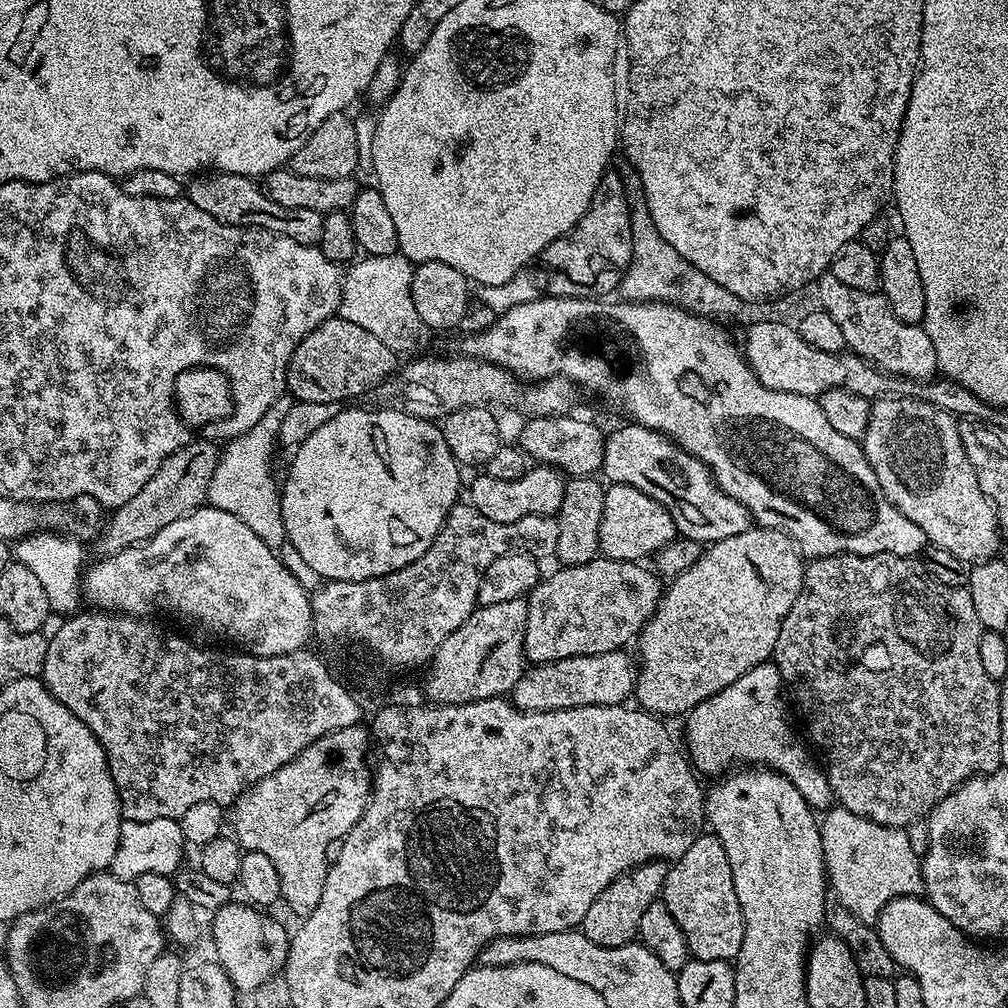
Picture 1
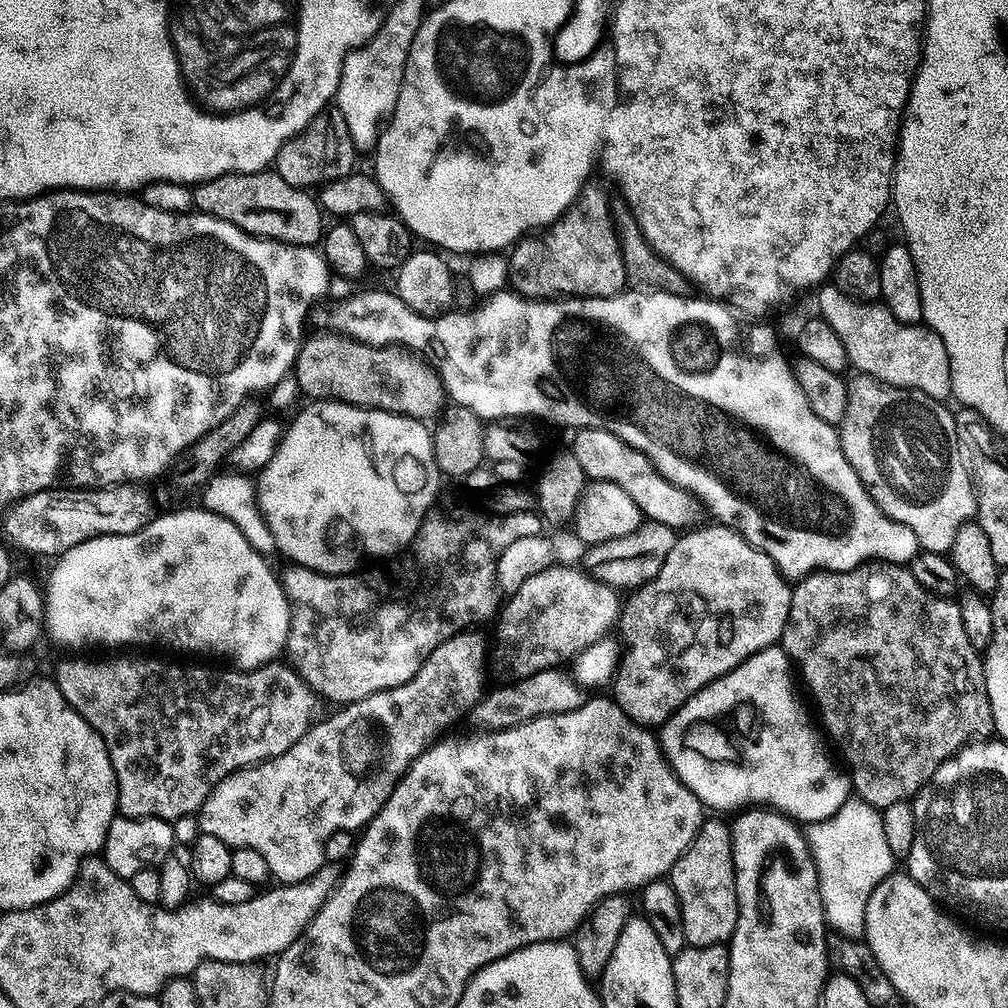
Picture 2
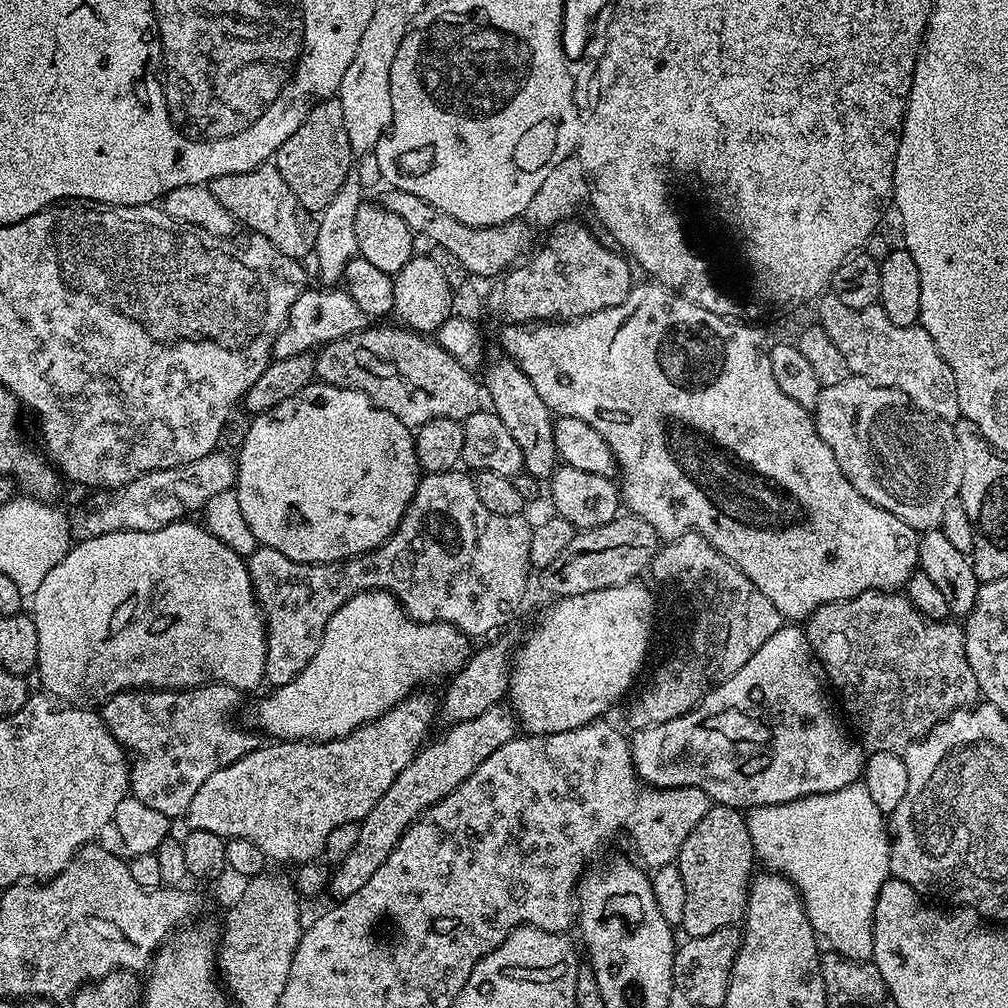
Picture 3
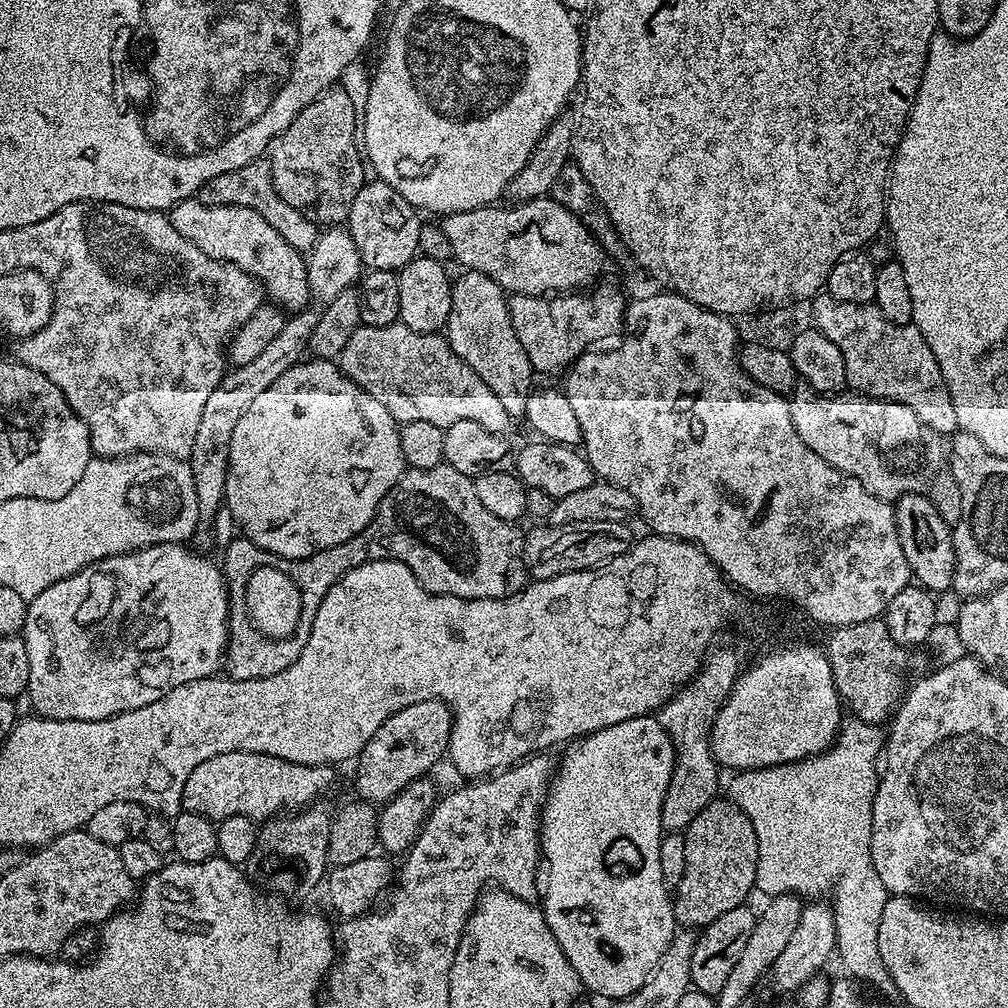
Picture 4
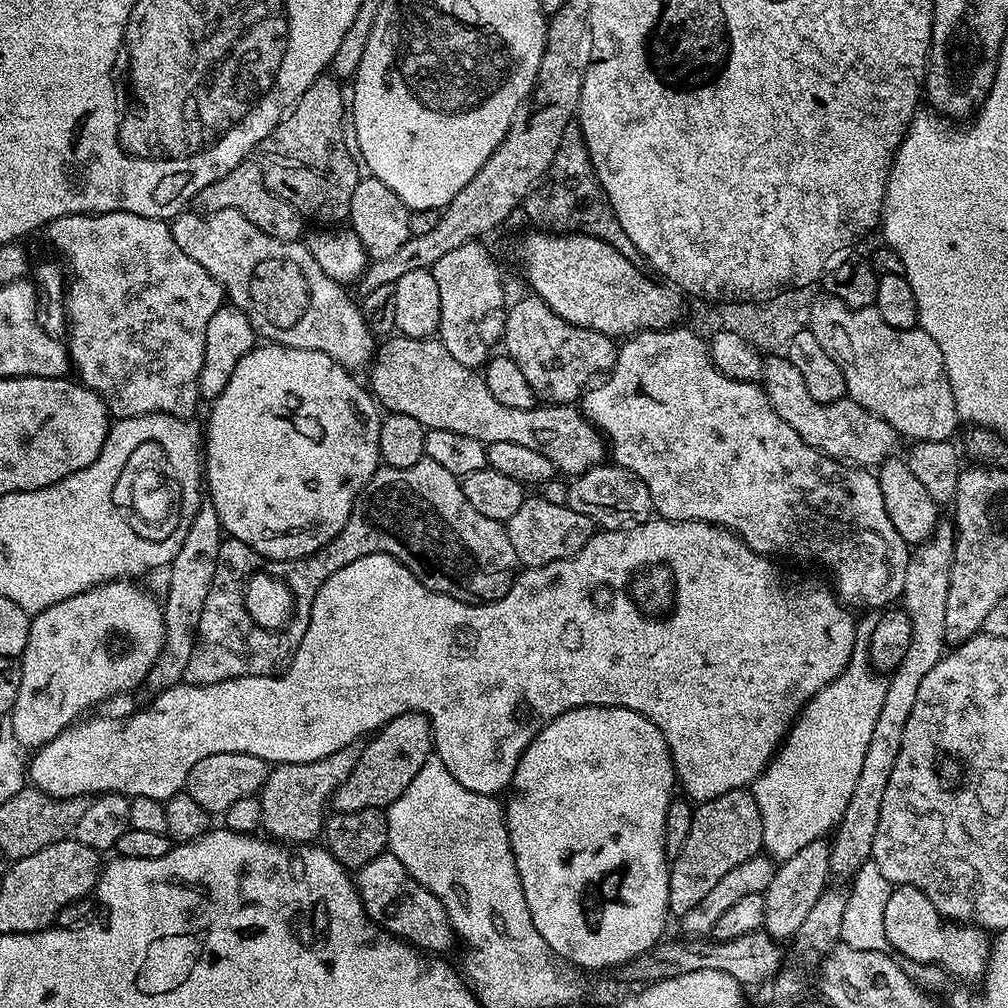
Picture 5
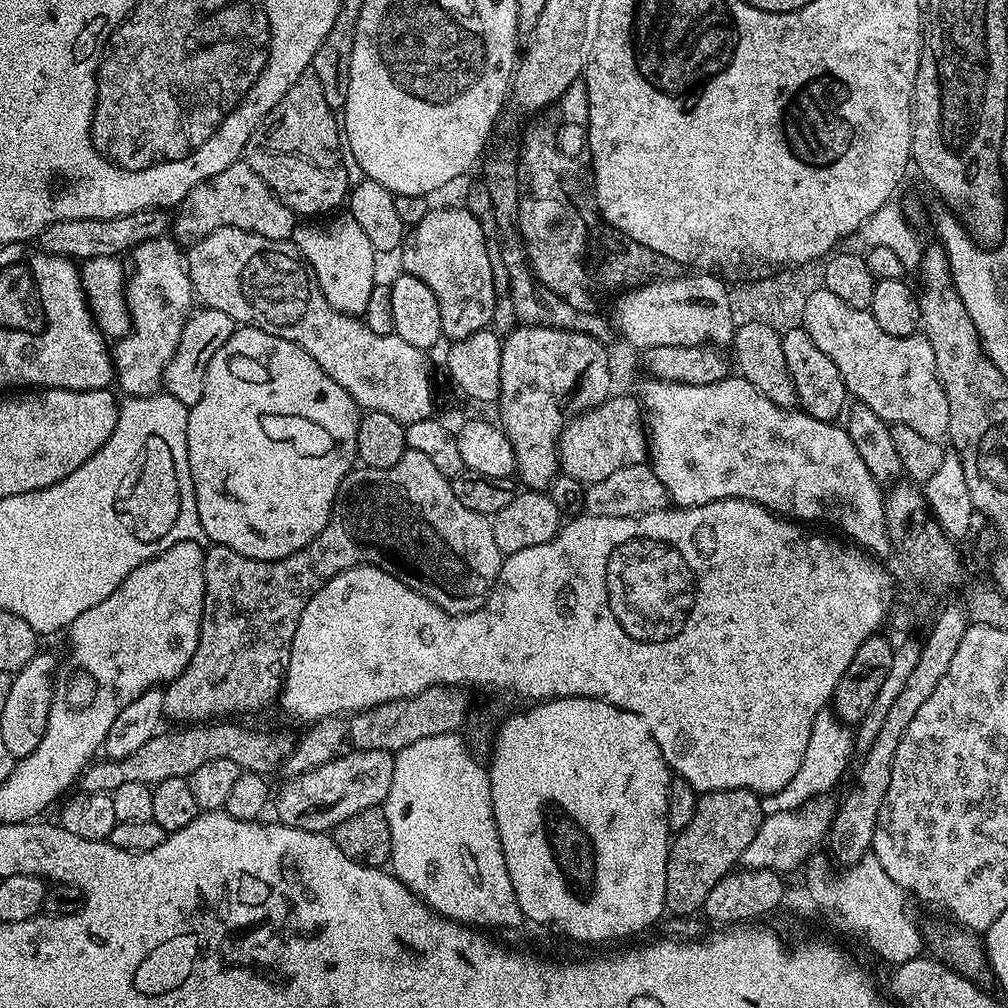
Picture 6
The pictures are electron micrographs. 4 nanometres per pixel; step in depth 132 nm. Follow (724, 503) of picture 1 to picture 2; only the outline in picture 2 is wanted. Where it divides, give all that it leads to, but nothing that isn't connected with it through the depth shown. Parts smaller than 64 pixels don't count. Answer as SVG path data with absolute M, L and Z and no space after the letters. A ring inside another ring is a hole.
M577 428L571 433L571 436L570 451L574 454L574 458L578 458L585 477L588 480L614 482L618 486L622 486L622 490L626 490L626 494L630 494L630 498L634 498L634 506L638 506L641 517L654 522L662 522L677 530L687 529L697 523L697 501L688 492L662 478L655 466L648 461L646 454L642 454L638 450L634 450L634 446L622 442L622 438L610 434L610 430Z

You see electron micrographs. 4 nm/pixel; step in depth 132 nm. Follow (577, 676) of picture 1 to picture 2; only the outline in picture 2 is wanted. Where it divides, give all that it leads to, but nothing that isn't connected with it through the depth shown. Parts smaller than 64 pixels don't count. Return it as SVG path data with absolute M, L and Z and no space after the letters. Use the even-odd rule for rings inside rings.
M547 668L533 676L513 680L496 688L485 691L480 701L472 707L470 721L476 730L499 730L513 728L530 722L539 716L558 715L566 711L578 710L586 701L585 691L562 670Z

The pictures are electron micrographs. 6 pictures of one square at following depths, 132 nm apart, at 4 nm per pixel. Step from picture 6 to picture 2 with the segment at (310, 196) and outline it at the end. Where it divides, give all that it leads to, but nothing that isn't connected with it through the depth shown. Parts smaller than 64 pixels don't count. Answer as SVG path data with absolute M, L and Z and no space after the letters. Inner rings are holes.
M332 106L320 112L304 127L304 131L287 140L282 150L278 150L274 171L282 178L286 178L290 186L316 190L329 184L331 180L349 176L357 167L356 159L358 159L358 153L350 138L346 118L342 118L339 108Z

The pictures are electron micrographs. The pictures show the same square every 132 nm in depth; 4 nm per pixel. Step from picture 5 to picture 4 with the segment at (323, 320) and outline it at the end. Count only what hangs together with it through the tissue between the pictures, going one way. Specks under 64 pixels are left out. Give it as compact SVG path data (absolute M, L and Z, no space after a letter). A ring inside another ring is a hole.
M193 198L175 204L167 217L174 230L178 230L182 238L194 242L202 254L210 254L210 258L215 260L225 260L254 277L273 305L292 314L309 307L305 253L294 250L290 242L286 242L286 238L282 238L266 218L262 218L262 214L246 206L210 206Z

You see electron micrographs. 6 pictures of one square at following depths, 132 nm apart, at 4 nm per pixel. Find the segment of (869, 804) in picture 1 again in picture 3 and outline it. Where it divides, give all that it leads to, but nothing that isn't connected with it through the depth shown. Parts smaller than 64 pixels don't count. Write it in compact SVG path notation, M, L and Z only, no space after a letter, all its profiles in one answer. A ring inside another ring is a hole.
M863 592L836 604L824 604L806 621L812 652L824 668L827 683L844 703L843 715L865 753L899 753L913 740L921 740L938 722L960 708L981 699L978 678L970 670L964 649L964 631L959 623L948 624L925 618L908 601L907 595L891 592Z

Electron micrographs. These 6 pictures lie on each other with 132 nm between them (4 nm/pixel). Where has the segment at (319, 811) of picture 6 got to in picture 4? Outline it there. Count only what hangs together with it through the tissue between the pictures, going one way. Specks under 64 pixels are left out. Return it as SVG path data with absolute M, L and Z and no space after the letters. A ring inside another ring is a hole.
M423 700L398 710L378 730L355 761L356 792L361 801L383 806L395 798L415 780L427 777L428 771L441 759L445 759L450 734L452 733L452 711L440 700Z

